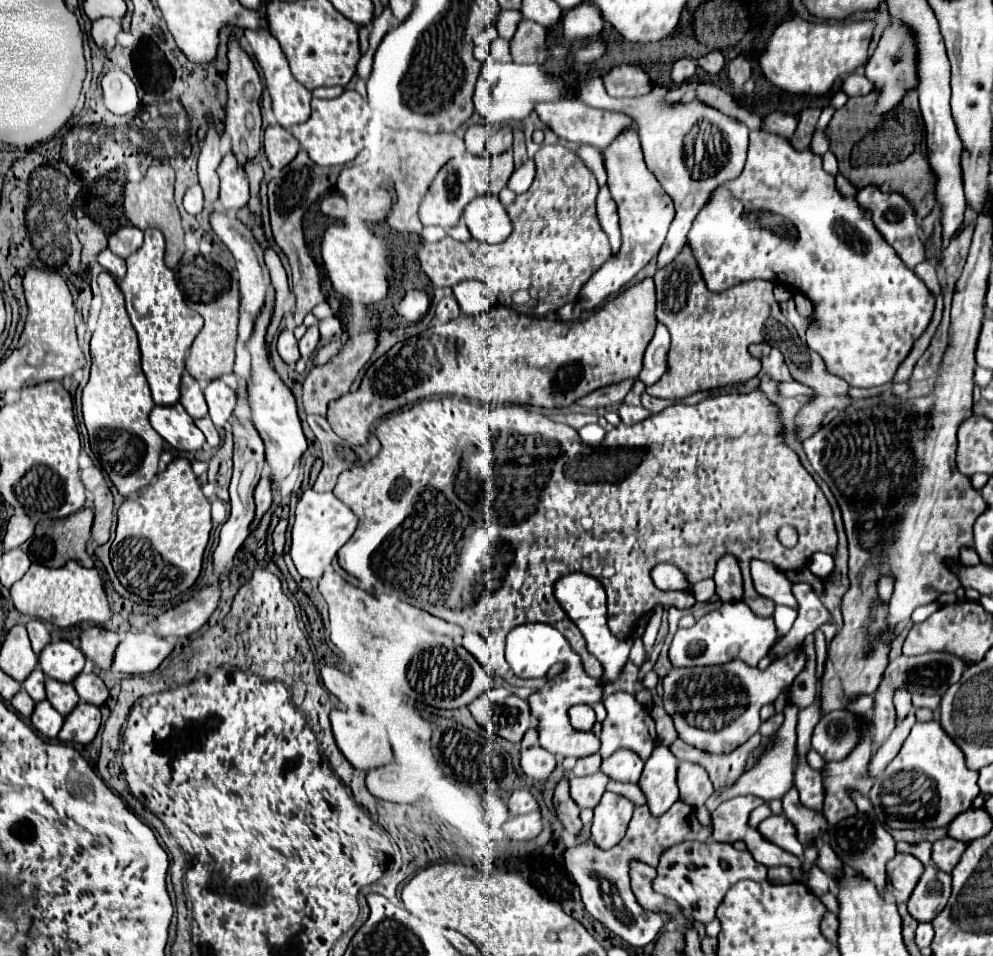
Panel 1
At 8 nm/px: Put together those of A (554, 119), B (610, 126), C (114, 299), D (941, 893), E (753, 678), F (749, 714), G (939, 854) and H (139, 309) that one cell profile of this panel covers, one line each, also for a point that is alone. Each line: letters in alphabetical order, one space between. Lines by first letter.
A B
C
D
E F
G
H

